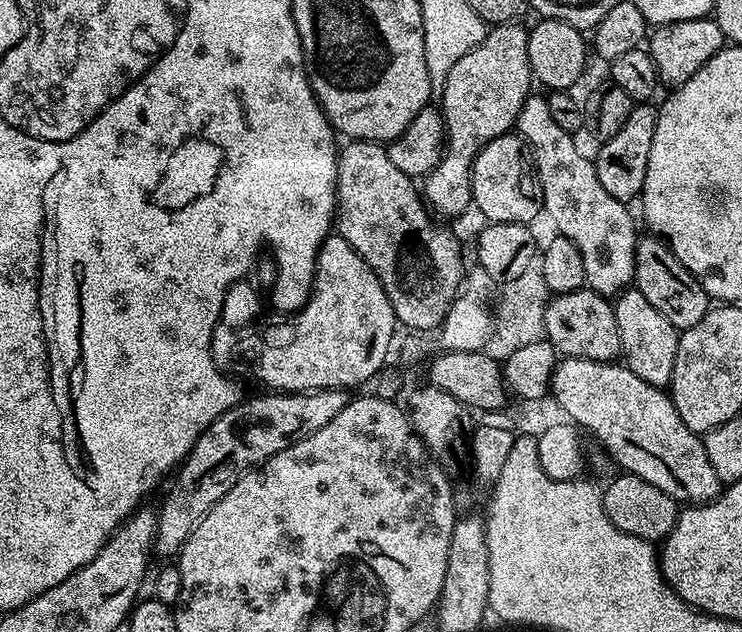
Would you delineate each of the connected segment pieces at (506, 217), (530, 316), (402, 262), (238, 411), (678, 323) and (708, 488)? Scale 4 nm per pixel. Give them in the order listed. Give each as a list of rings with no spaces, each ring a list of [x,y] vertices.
[[[519,134],[494,138],[480,151],[472,167],[472,203],[485,221],[493,224],[527,224],[542,212],[540,179],[528,144]]]
[[[543,253],[530,258],[529,265],[518,278],[507,280],[498,290],[498,310],[494,312],[494,329],[484,348],[484,355],[491,360],[502,362],[527,343],[542,341],[545,334],[544,305],[550,298],[543,273]]]
[[[349,139],[339,149],[336,161],[336,218],[335,231],[374,270],[390,298],[397,321],[420,332],[439,329],[455,302],[466,276],[466,265],[460,257],[460,244],[448,228],[443,228],[426,207],[421,189],[411,176],[402,174],[394,162],[390,162],[387,147],[375,140]]]
[[[321,388],[319,390],[309,390],[306,392],[274,392],[269,391],[268,396],[256,396],[253,400],[245,399],[228,412],[215,420],[209,428],[200,435],[198,442],[189,450],[188,456],[184,463],[180,465],[175,473],[176,481],[172,484],[172,489],[164,496],[160,508],[156,512],[156,537],[152,543],[155,555],[179,557],[182,546],[186,538],[210,514],[210,510],[216,503],[224,497],[227,492],[234,487],[240,479],[245,476],[250,469],[255,468],[258,464],[264,464],[274,454],[286,450],[294,442],[314,434],[314,430],[322,430],[334,414],[338,414],[350,399],[347,391],[339,388]]]
[[[648,234],[645,240],[644,237],[637,239],[632,284],[640,291],[642,298],[646,298],[646,302],[650,302],[650,306],[654,306],[654,310],[658,310],[658,314],[662,314],[662,318],[668,319],[678,330],[694,326],[694,322],[702,322],[702,318],[710,307],[710,298],[706,294],[706,290],[702,290],[698,278],[694,278],[694,274],[690,274],[690,270],[686,270],[686,266],[682,266],[682,262],[678,262],[678,258],[670,250],[668,244],[665,244],[655,234]]]
[[[561,359],[552,375],[550,396],[573,425],[592,432],[603,451],[612,455],[627,475],[642,478],[670,494],[670,498],[692,506],[706,504],[720,495],[722,481],[706,454],[703,439],[678,418],[671,395],[650,386],[650,382],[642,382],[623,363]]]

